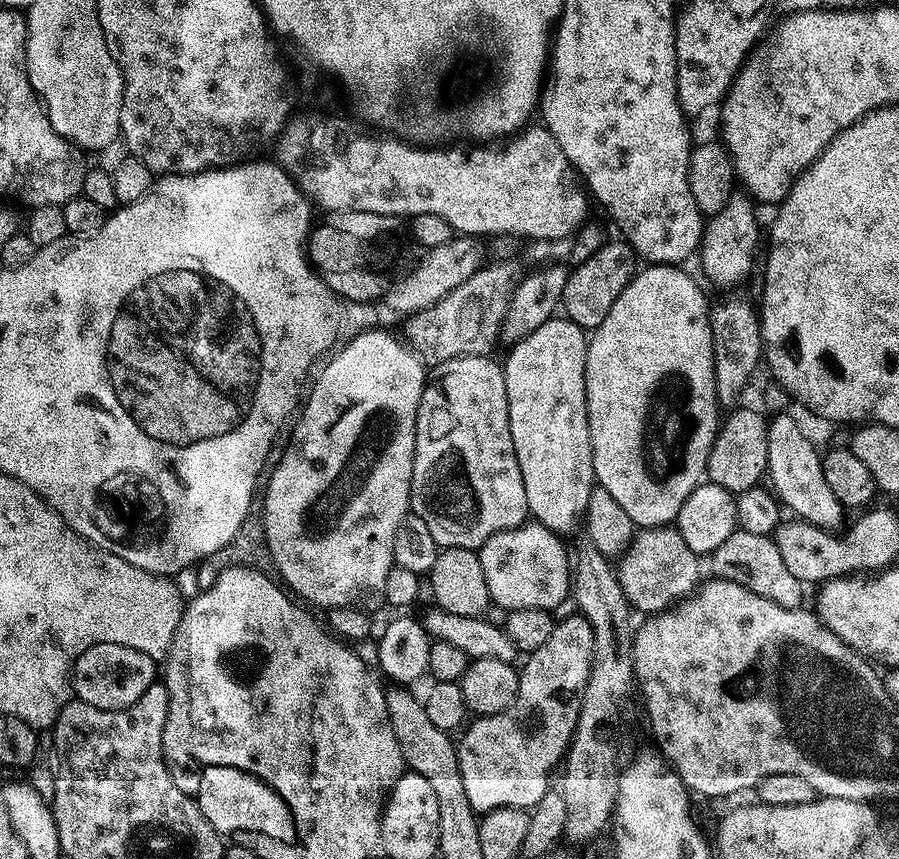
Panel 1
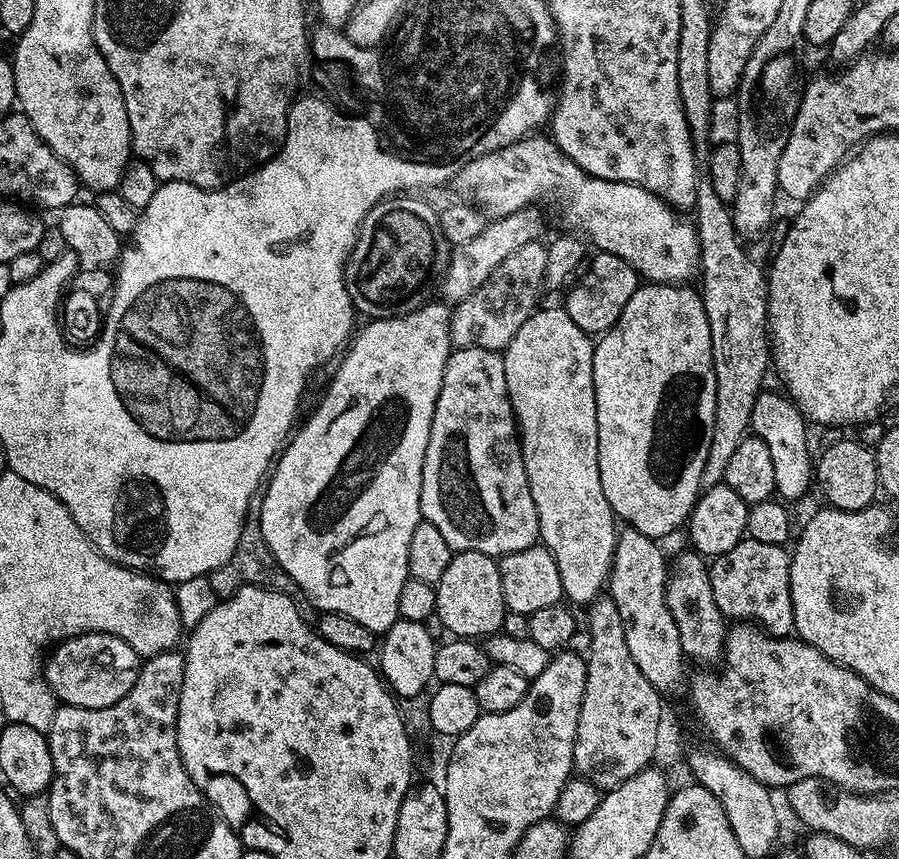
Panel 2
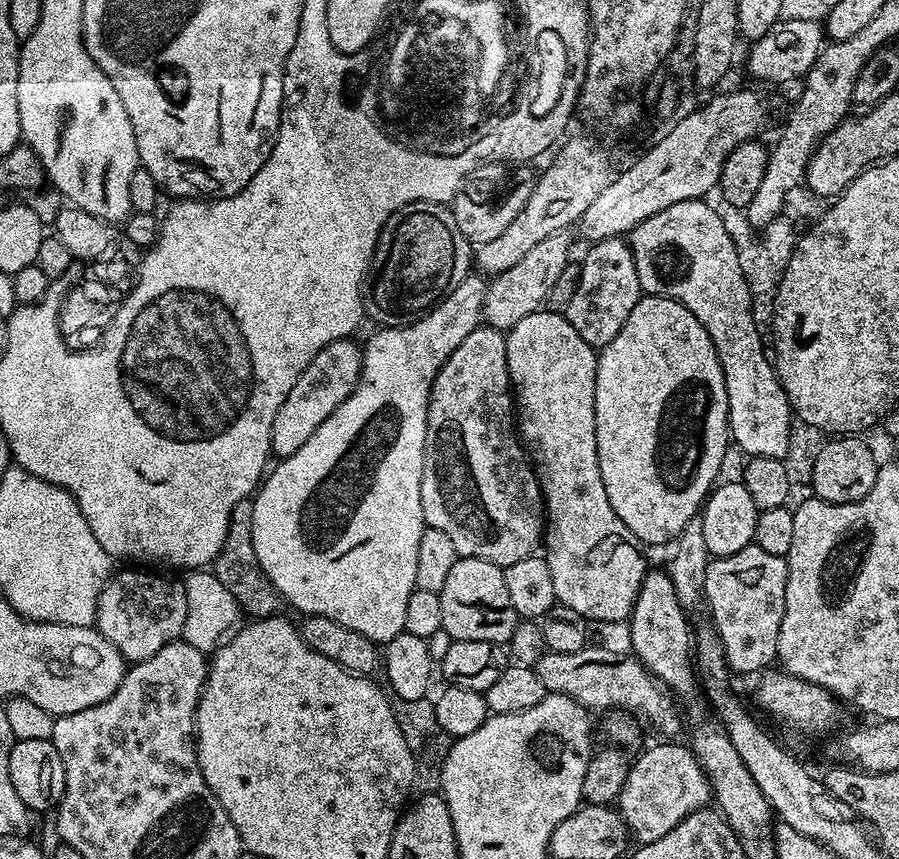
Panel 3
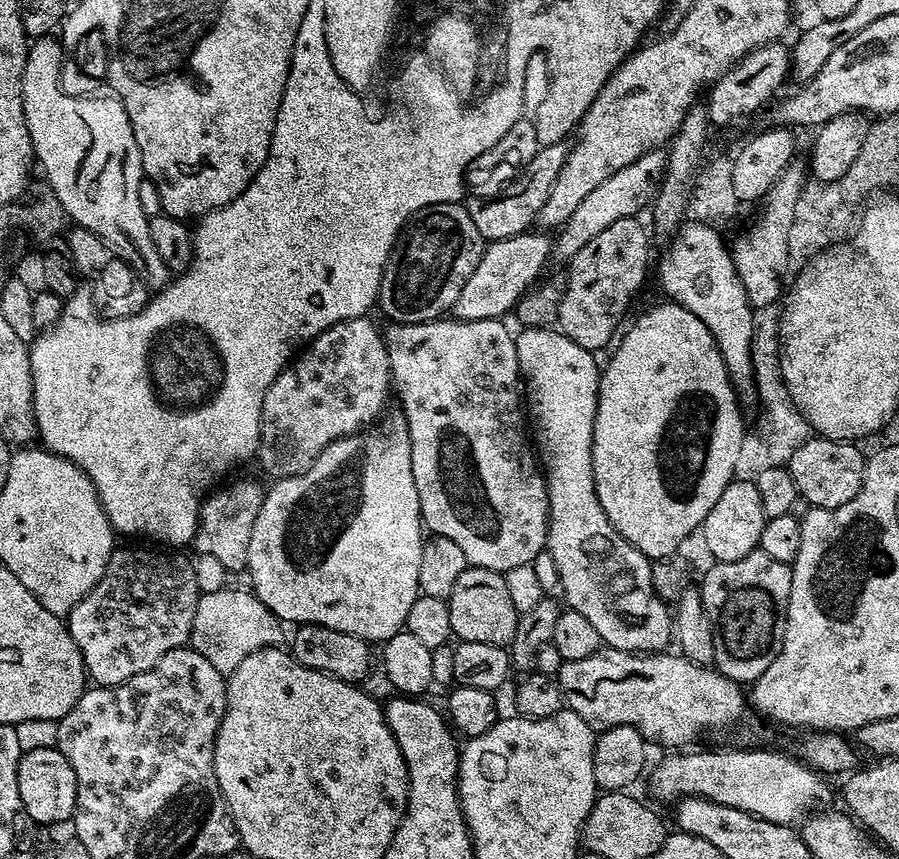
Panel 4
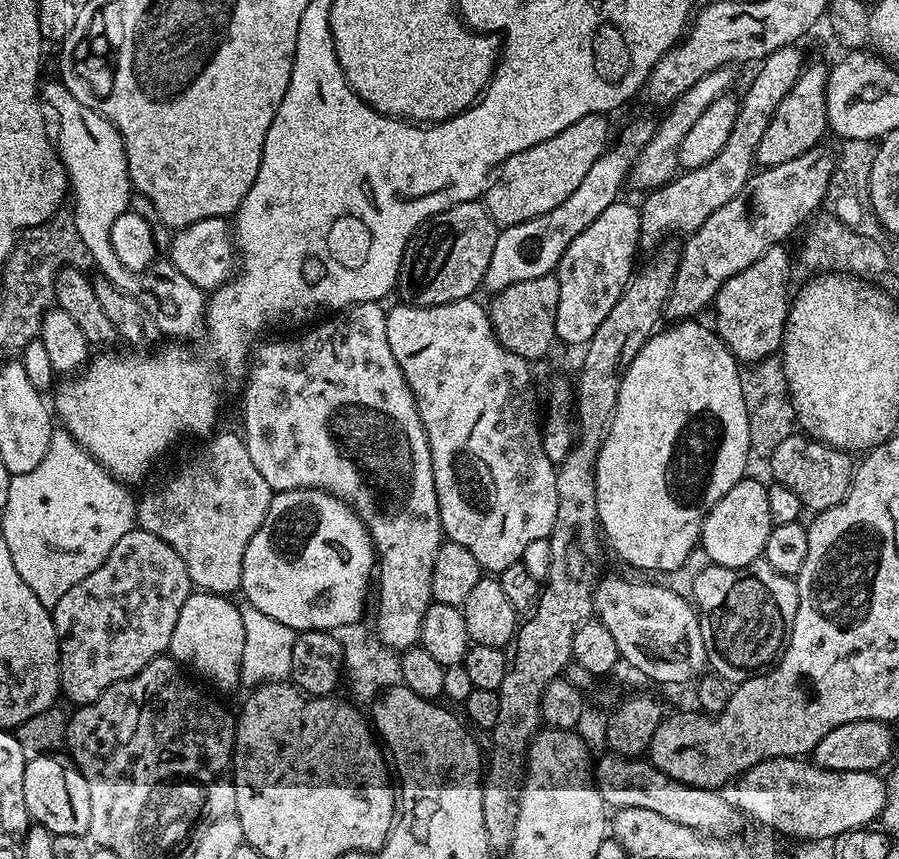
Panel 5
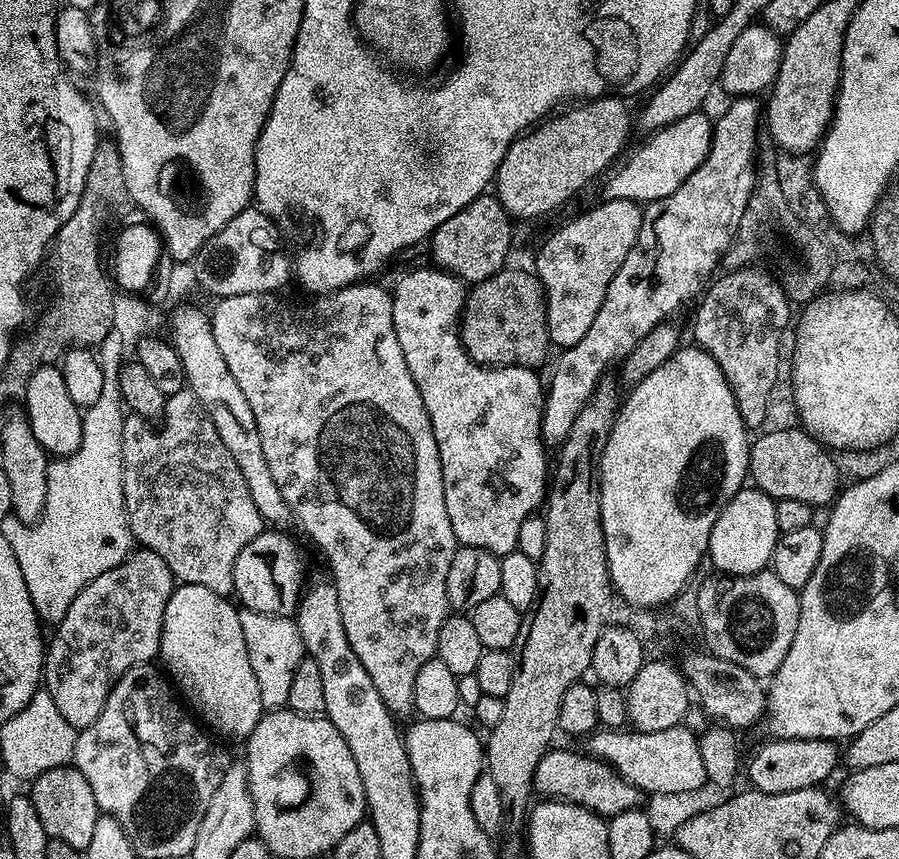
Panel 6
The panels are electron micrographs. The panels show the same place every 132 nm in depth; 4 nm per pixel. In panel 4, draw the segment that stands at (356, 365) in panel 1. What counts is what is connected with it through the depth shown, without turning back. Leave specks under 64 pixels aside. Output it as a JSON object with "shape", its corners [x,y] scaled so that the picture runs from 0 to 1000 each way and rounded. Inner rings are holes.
{"shape":[[[588,268],[572,277],[548,279],[542,285],[514,342],[509,342],[505,360],[509,373],[555,373],[573,360],[580,345],[602,322],[605,306],[615,297],[616,279],[601,268]],[[428,483],[419,488],[413,496],[373,512],[367,519],[349,533],[347,541],[330,554],[318,554],[306,560],[301,569],[295,572],[294,583],[287,594],[287,603],[283,608],[283,617],[278,622],[276,637],[275,669],[280,669],[279,683],[287,695],[313,724],[325,725],[325,729],[336,726],[357,726],[367,729],[367,733],[380,733],[385,738],[394,738],[410,747],[426,747],[443,738],[454,725],[456,705],[461,705],[463,695],[468,693],[465,678],[465,659],[469,654],[469,636],[474,624],[469,618],[467,603],[467,586],[465,584],[465,566],[461,566],[461,547],[458,546],[458,520],[454,509],[454,492],[448,483]]]}

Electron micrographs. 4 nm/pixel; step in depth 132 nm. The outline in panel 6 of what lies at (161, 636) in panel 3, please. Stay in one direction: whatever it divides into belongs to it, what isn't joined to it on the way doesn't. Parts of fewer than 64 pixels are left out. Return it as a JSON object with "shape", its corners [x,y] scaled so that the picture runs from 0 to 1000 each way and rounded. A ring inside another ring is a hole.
{"shape":[[[164,640],[148,641],[127,664],[118,664],[105,678],[89,688],[87,696],[78,701],[73,719],[61,728],[62,736],[51,750],[49,760],[48,804],[60,813],[69,836],[86,850],[100,845],[111,831],[125,800],[147,778],[156,773],[169,773],[178,763],[178,739],[185,715],[185,703],[191,695],[194,672],[189,659],[176,650],[176,645]]]}

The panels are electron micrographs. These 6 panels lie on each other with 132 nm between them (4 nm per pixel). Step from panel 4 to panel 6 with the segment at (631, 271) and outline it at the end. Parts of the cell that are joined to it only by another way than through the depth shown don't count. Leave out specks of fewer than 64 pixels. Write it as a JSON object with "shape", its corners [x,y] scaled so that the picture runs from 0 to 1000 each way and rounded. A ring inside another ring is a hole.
{"shape":[[[669,232],[666,236],[664,242],[616,267],[596,293],[594,315],[605,334],[610,395],[623,407],[645,397],[665,370],[674,338],[679,338],[687,310],[696,305],[696,296],[701,296],[714,263],[716,243],[709,234]]]}

